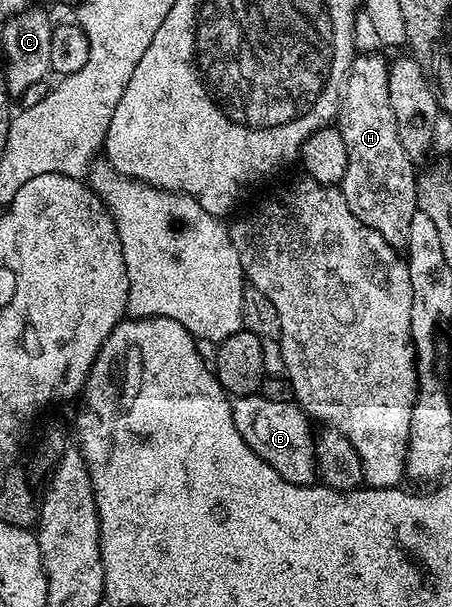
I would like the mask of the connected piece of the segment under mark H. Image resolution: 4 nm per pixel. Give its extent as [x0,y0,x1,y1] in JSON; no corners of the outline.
[336,53,418,247]

